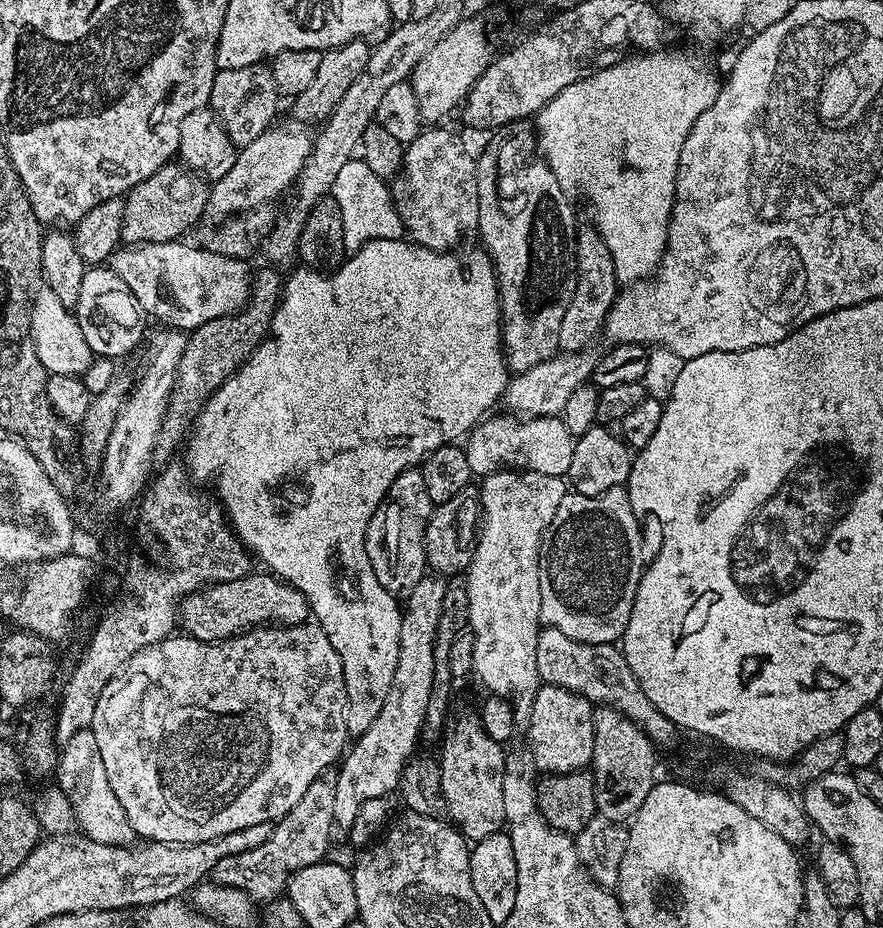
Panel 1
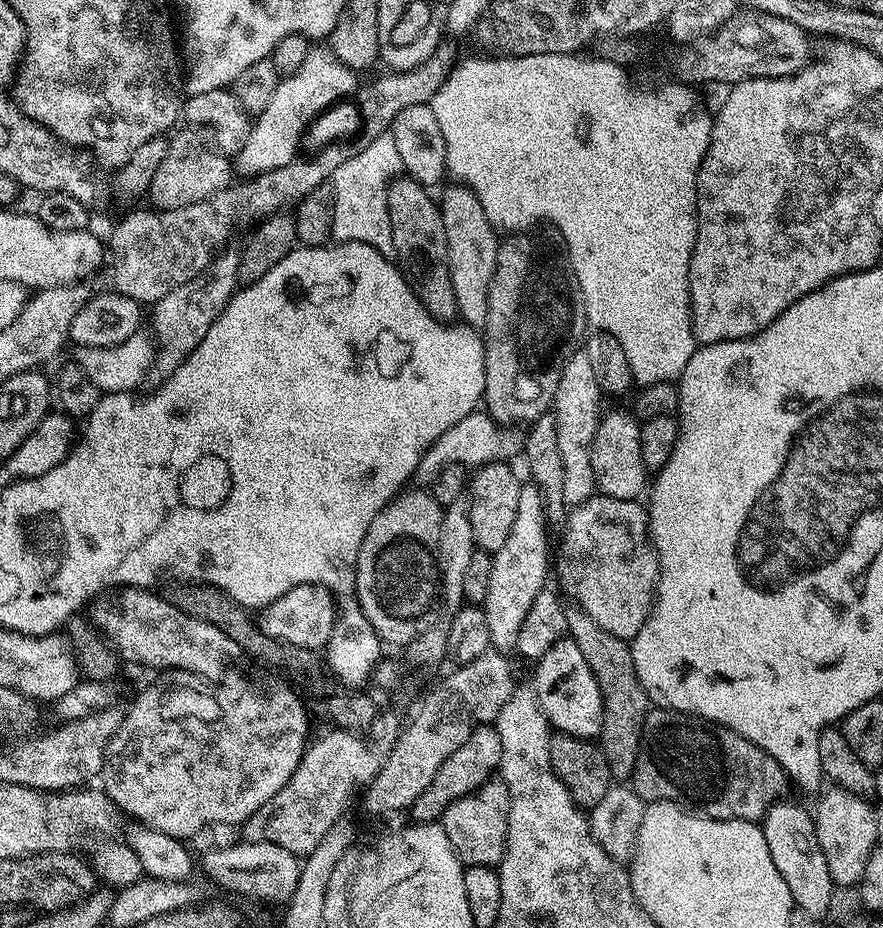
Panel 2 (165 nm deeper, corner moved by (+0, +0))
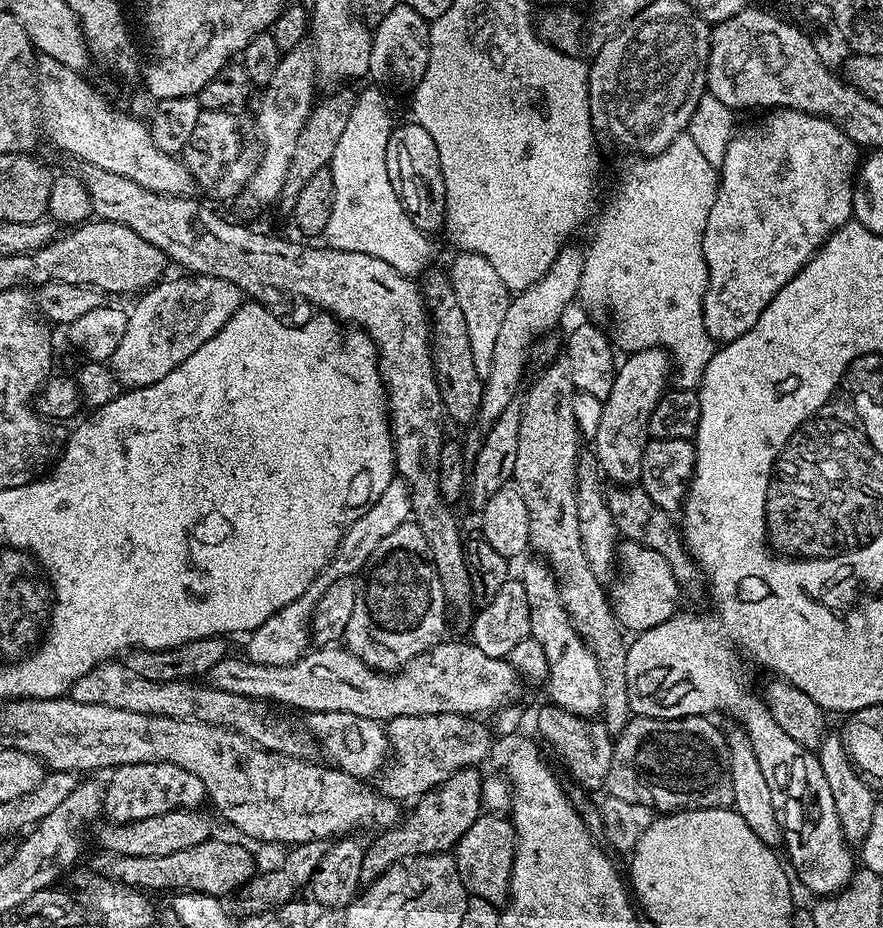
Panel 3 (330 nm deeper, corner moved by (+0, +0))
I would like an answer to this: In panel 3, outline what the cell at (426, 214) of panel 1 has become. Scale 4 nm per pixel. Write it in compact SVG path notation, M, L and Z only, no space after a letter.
M461 251L459 255L460 257L452 264L452 272L450 271L452 289L454 294L458 294L458 306L462 306L462 315L466 317L466 334L470 334L470 351L474 354L474 366L478 366L478 374L485 377L490 370L490 362L494 358L494 345L498 339L500 327L506 318L510 293L502 282L502 278L498 278L494 266L482 254Z

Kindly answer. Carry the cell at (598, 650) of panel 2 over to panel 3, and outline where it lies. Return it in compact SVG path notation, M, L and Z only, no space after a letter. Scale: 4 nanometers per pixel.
M553 362L543 369L544 373L533 382L529 383L528 397L522 400L522 407L520 410L520 429L518 430L518 458L514 462L514 474L512 480L514 481L514 487L520 493L521 498L526 501L526 510L530 514L530 538L528 543L531 551L537 552L539 559L543 563L547 564L552 569L556 578L556 589L558 594L562 598L564 603L564 609L568 612L568 621L574 626L574 630L584 641L586 646L594 654L594 658L598 662L598 666L602 670L602 706L600 707L602 713L602 719L604 724L608 727L608 731L613 734L619 734L627 725L628 721L632 719L632 707L630 706L630 690L628 689L628 683L626 682L626 654L628 653L629 641L624 640L626 637L625 629L620 627L620 624L616 620L616 614L612 610L610 603L609 593L606 591L605 585L594 574L594 570L590 570L590 562L586 558L586 550L582 550L582 537L580 531L578 531L578 502L576 501L576 462L581 455L582 447L580 448L580 432L576 429L576 399L578 399L578 393L574 386L574 378L570 374L567 363Z

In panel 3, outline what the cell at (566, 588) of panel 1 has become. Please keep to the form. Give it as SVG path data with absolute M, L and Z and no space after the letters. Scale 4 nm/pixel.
M621 539L618 544L618 572L624 577L610 588L610 603L621 628L639 634L654 626L662 626L662 622L676 615L681 607L682 589L674 578L674 570L670 570L670 562L666 562L658 550L650 550L650 546L642 546L633 540Z

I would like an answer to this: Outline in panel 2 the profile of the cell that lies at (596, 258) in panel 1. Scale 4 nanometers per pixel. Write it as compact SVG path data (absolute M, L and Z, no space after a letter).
M578 350L566 362L566 366L562 370L562 378L558 378L558 390L554 394L550 409L558 430L558 454L562 454L562 498L565 505L568 506L584 504L591 496L597 495L594 466L592 465L592 443L602 415L600 400L602 401L602 393L598 381L594 378L594 370L590 367L588 353L584 350Z

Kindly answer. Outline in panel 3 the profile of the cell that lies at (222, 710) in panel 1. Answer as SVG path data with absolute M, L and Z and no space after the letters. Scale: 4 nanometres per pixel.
M146 762L145 764L123 764L111 773L112 781L103 789L103 815L109 821L118 824L132 824L142 818L150 818L158 814L173 812L179 808L193 810L205 803L206 793L202 786L202 778L190 774L190 770L182 770L182 766L174 766L166 762Z

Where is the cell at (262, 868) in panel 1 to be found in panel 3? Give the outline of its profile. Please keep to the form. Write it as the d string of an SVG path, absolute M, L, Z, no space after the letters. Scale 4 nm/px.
M447 712L399 716L387 721L391 760L378 776L380 795L389 796L397 802L412 802L450 778L450 774L459 768L479 765L479 760L487 758L494 737L493 729L489 725L488 729L480 720L483 719L459 712Z

